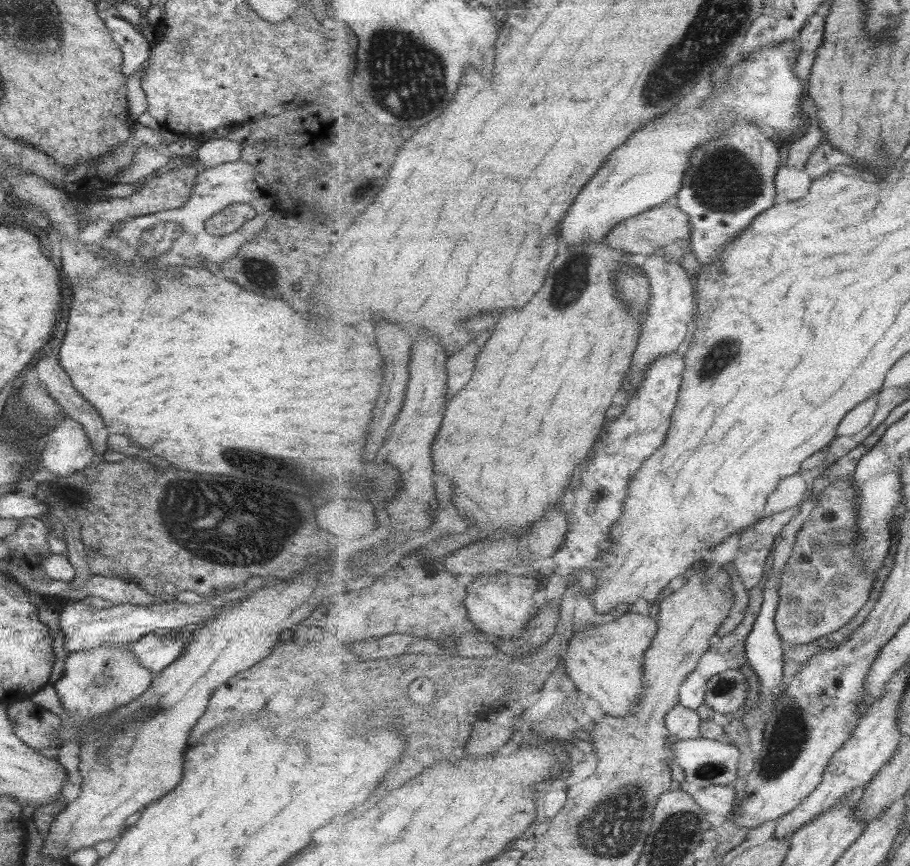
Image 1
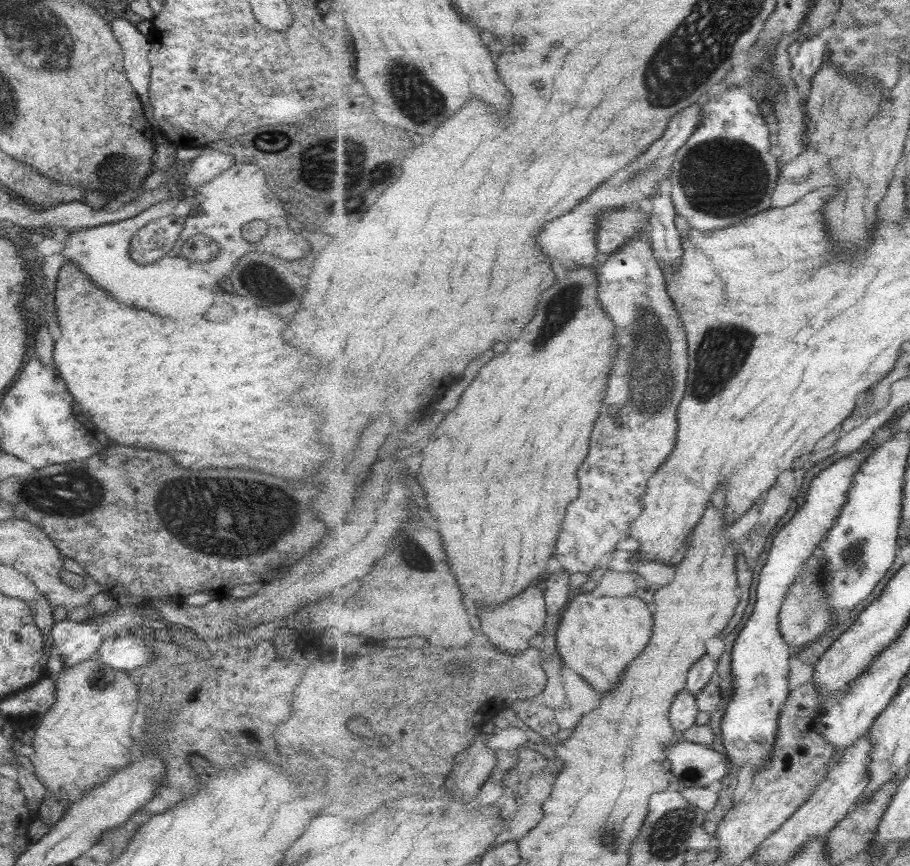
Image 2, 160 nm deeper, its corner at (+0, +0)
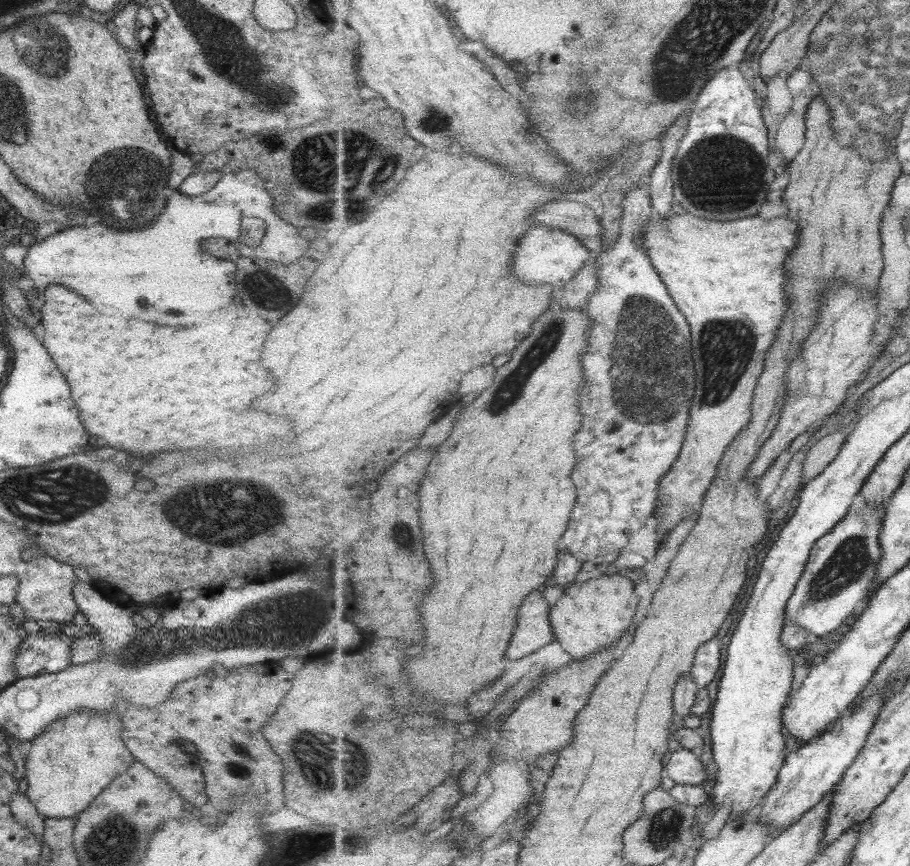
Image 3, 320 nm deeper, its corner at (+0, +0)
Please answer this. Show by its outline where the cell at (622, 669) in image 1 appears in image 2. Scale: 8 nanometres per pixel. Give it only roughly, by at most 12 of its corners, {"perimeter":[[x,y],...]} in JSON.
{"perimeter":[[577,595],[555,634],[601,694],[645,650],[654,613],[637,596]]}

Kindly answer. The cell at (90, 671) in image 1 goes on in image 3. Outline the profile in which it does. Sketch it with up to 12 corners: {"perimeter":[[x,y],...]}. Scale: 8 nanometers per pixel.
{"perimeter":[[115,705],[30,740],[25,790],[73,818],[133,762]]}

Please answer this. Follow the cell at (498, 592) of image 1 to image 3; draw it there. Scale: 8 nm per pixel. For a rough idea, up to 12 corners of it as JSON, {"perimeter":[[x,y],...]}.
{"perimeter":[[541,591],[526,596],[506,656],[521,660],[556,640]]}

